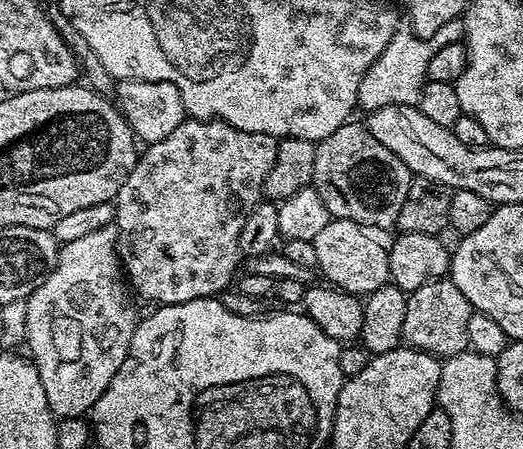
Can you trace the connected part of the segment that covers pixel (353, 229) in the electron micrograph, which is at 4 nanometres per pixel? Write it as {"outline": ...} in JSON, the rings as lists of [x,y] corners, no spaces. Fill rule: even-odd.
{"outline":[[[335,218],[329,219],[327,226],[323,227],[321,231],[311,240],[314,250],[318,253],[318,262],[316,268],[318,269],[325,281],[331,287],[340,288],[344,292],[353,292],[358,297],[365,297],[369,292],[373,292],[382,286],[389,283],[390,277],[388,274],[388,248],[385,245],[380,245],[375,240],[371,231],[365,230],[361,225],[350,222],[349,220],[338,220]]]}

